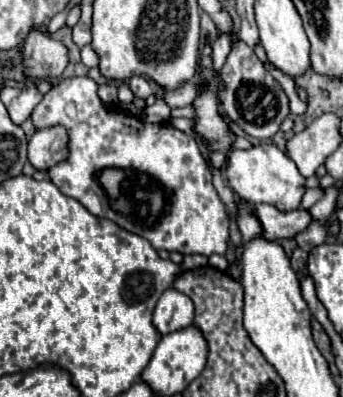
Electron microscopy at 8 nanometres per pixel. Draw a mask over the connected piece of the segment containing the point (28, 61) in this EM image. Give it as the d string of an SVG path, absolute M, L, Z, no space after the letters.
M33 29L23 41L23 69L25 77L35 81L57 79L69 65L67 47L61 41L45 37L39 29Z

